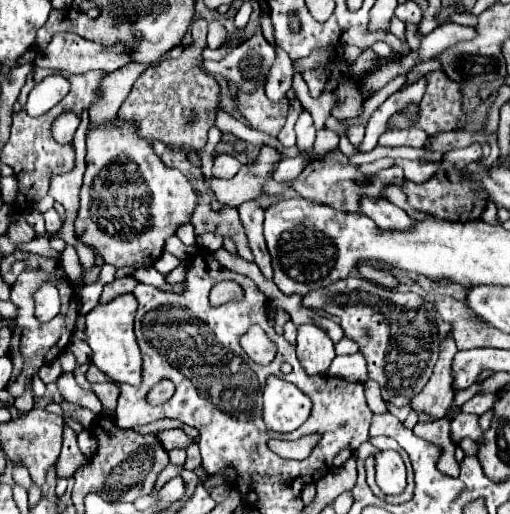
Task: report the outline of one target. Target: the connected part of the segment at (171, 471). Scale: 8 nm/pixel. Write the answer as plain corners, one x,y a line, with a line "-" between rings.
168,465
162,473
160,473
160,477
156,479
156,485
154,485
154,489
152,489
152,493
158,493
158,489
162,489
162,485
166,483
166,481
170,481
172,477
176,477
176,475
180,475
180,471
182,471
182,467
176,467
176,465

